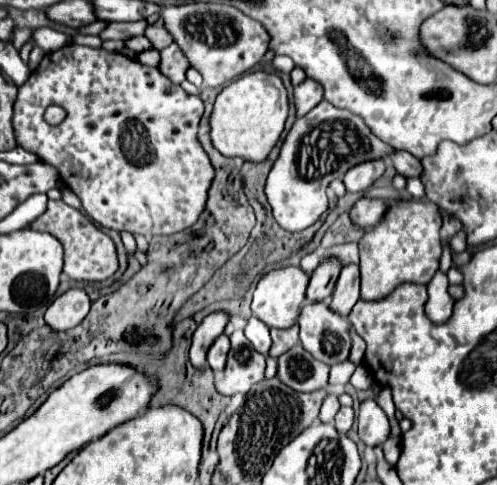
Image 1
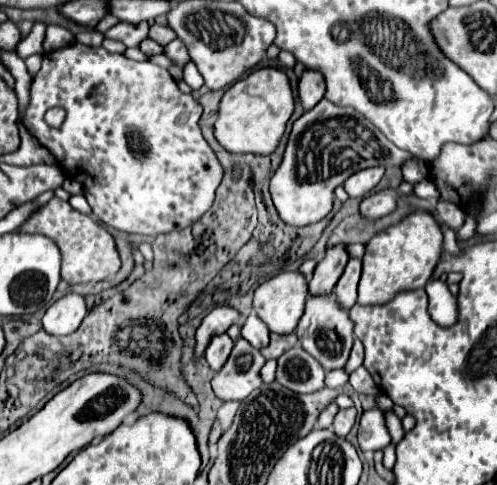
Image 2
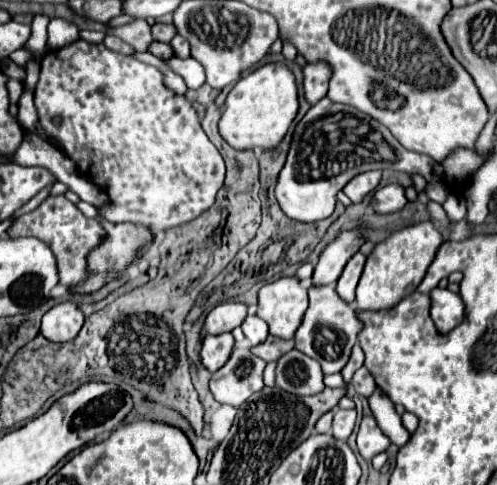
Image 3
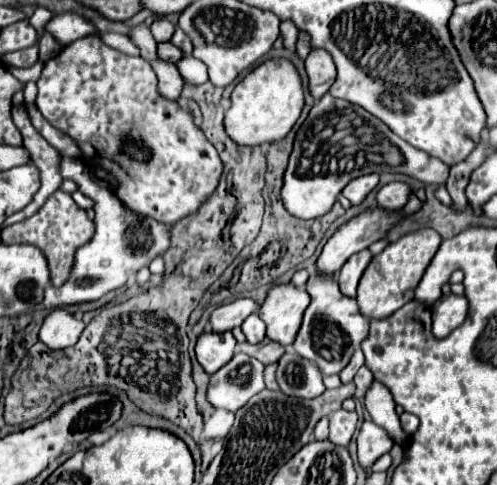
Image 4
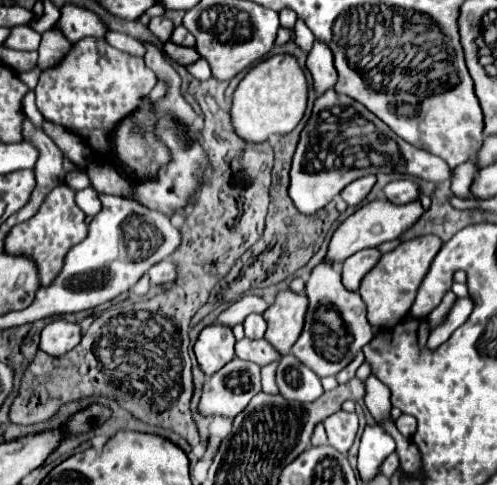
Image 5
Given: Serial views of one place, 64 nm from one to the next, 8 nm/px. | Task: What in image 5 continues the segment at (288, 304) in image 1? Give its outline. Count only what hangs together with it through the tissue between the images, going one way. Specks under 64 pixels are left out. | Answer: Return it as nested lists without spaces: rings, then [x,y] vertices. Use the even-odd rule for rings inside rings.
[[[286,290],[276,296],[276,302],[264,314],[264,318],[268,322],[264,340],[280,356],[286,356],[290,352],[290,348],[294,346],[294,342],[298,340],[302,326],[304,326],[306,308],[308,308],[308,300],[304,294],[294,294],[290,290]]]

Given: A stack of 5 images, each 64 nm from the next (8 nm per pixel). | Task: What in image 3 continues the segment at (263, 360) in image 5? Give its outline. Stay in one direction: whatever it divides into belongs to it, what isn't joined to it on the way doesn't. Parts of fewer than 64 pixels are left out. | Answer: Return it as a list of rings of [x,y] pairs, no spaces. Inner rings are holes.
[[[268,336],[266,342],[250,348],[250,352],[254,356],[262,358],[264,362],[274,362],[274,360],[278,360],[282,354],[286,354],[292,348],[294,348],[292,340],[276,340],[276,336]]]

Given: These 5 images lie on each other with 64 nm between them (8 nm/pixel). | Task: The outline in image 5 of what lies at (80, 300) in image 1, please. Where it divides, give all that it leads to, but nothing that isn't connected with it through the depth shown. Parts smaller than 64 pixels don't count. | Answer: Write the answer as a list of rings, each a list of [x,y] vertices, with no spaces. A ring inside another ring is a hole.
[[[64,318],[52,320],[44,330],[40,338],[40,350],[48,356],[64,356],[80,342],[80,326],[70,324]]]

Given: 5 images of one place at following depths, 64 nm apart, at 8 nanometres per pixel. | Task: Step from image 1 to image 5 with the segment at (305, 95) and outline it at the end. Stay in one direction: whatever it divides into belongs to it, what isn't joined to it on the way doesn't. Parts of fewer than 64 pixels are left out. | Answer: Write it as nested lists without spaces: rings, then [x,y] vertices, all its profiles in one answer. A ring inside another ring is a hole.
[[[314,40],[314,46],[308,56],[308,70],[312,74],[316,94],[324,94],[326,90],[330,90],[336,84],[338,72],[334,66],[334,54],[320,40]]]

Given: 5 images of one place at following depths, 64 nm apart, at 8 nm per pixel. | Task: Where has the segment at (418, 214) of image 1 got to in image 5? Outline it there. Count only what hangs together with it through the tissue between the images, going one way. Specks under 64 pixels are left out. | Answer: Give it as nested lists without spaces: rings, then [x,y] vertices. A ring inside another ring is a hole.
[[[420,236],[410,242],[402,242],[396,250],[384,254],[380,258],[380,264],[364,276],[360,284],[360,296],[366,300],[368,306],[368,322],[374,326],[374,330],[390,328],[410,312],[416,292],[428,274],[436,254],[442,248],[442,240],[436,240],[436,236]]]

